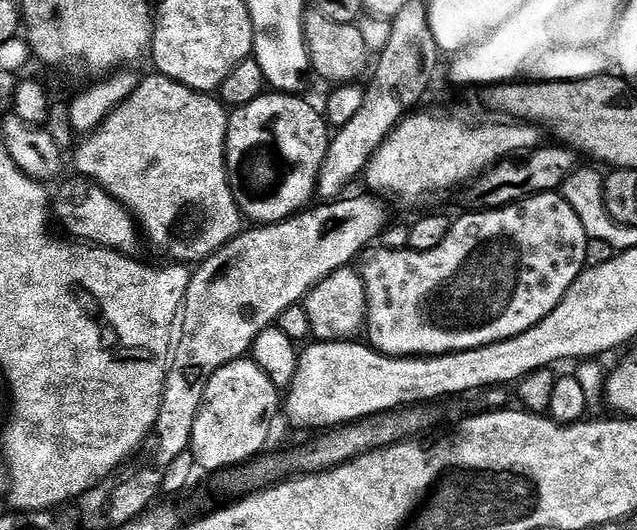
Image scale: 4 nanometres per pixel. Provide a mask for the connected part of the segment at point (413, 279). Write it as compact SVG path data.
M563 193L535 194L532 198L525 198L510 206L499 208L484 208L481 214L468 214L465 218L456 218L448 230L446 240L438 244L438 248L430 248L430 252L418 252L417 250L404 249L400 251L388 251L377 249L377 254L365 264L362 269L364 286L368 290L368 321L366 328L370 332L369 341L381 354L393 356L431 356L433 354L453 354L459 350L473 350L486 344L501 342L507 338L518 336L534 324L538 324L550 312L554 312L556 305L566 296L570 284L586 269L586 244L589 236L582 228L582 220L574 216L574 208L566 204Z

